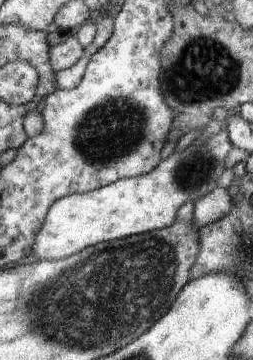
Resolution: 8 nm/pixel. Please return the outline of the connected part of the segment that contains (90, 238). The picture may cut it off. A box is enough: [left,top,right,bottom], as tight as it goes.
[32,129,233,260]

